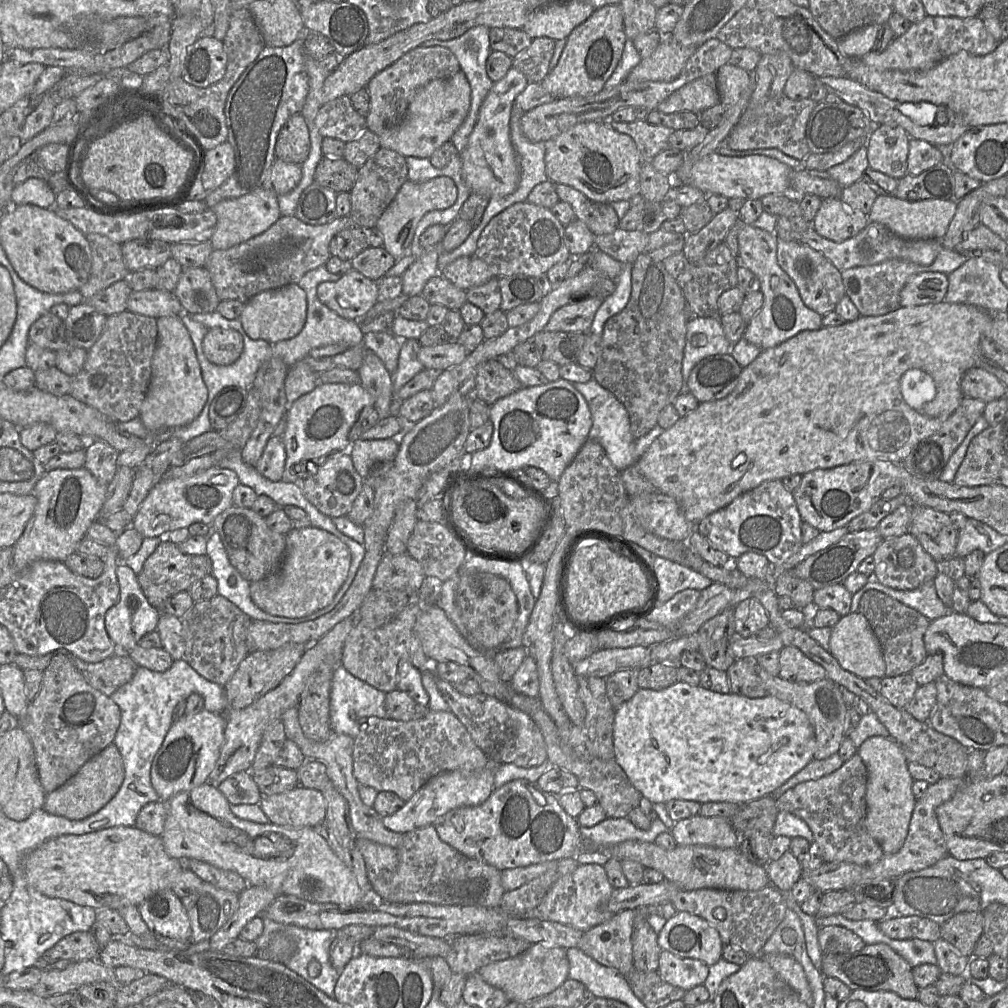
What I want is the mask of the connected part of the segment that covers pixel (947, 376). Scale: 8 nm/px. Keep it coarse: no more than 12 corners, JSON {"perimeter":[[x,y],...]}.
{"perimeter":[[901,307],[762,350],[636,462],[698,524],[902,464],[992,314]]}

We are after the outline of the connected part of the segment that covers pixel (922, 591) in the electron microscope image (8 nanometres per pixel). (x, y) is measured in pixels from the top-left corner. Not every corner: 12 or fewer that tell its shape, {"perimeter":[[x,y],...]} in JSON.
{"perimeter":[[874,577],[862,589],[879,590],[917,610],[930,621],[951,610],[939,598],[934,580],[917,589],[887,587]]}

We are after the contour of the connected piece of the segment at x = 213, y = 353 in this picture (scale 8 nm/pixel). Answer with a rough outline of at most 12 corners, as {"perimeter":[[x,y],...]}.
{"perimeter":[[210,328],[203,352],[216,365],[235,363],[243,337],[234,329]]}

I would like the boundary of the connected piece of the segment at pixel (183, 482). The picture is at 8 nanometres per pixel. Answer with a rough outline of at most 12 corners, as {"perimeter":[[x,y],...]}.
{"perimeter":[[211,467],[162,479],[131,527],[165,538],[193,523],[211,525],[240,484]]}

